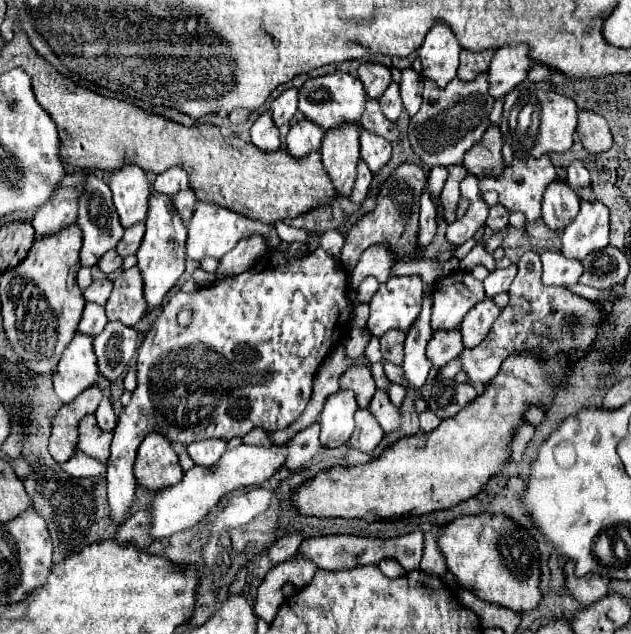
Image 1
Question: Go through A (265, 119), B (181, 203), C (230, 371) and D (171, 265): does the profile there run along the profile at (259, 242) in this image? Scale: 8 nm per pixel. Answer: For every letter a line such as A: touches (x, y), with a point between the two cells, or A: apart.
A: apart
B: apart
C: touches (245, 270)
D: apart

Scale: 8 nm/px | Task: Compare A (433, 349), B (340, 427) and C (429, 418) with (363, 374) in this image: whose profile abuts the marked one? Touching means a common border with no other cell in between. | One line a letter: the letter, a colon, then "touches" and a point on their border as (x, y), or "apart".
A: apart
B: touches (353, 393)
C: apart

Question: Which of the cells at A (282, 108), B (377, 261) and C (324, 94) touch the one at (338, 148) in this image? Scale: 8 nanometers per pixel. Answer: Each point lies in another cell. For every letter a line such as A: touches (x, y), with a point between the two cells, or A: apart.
A: apart
B: apart
C: touches (343, 126)

